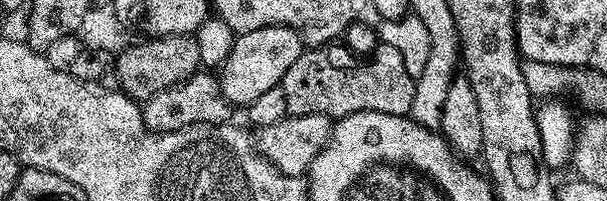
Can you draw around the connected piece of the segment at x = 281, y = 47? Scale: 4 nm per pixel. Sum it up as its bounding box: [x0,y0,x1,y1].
[219,27,303,108]

